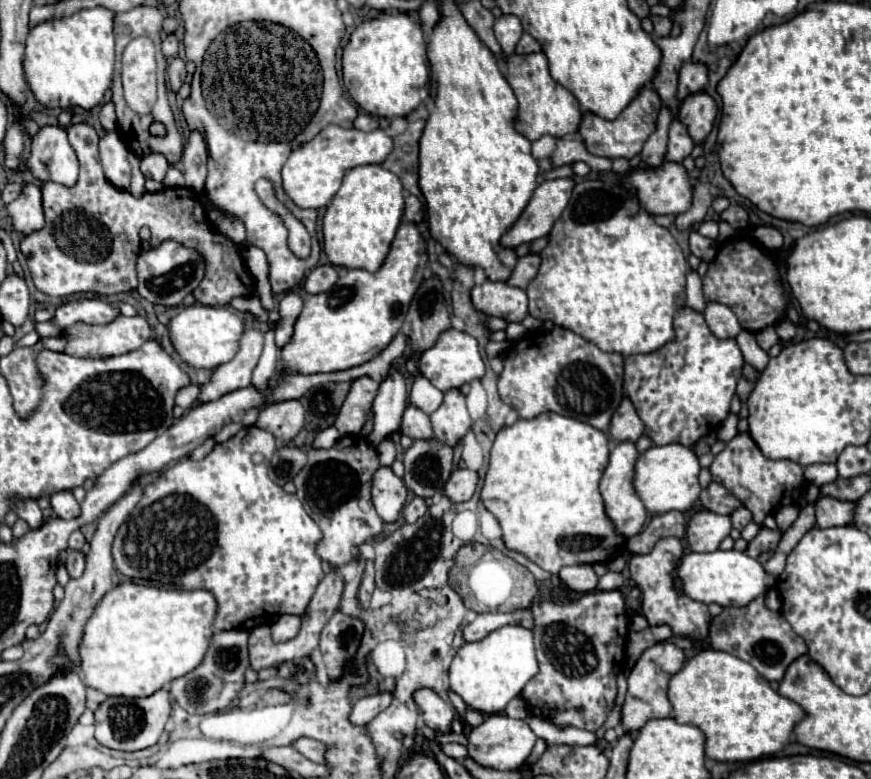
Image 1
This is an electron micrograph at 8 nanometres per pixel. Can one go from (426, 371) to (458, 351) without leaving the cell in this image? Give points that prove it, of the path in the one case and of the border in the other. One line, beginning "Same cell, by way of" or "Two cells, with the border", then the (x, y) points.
Same cell, by way of (435, 363), (441, 354)

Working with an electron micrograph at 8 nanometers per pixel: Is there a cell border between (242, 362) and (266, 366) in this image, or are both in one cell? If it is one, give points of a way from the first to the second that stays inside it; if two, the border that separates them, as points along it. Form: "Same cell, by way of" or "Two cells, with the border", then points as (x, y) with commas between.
Two cells, with the border (252, 383), (253, 371), (256, 369), (257, 363), (259, 362), (260, 356), (262, 355), (264, 349), (265, 329)

